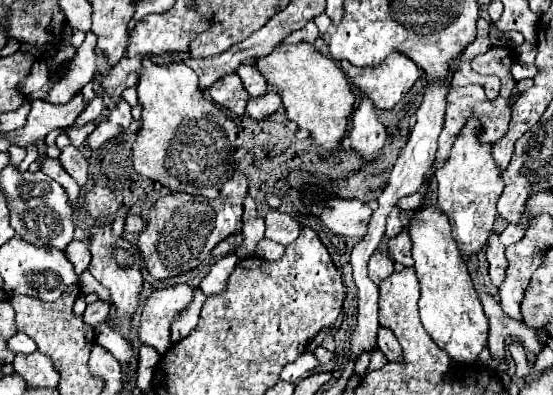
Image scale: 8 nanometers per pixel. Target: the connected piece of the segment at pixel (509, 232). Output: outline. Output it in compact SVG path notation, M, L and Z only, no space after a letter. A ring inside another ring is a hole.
M512 224L500 234L500 242L504 244L504 246L508 246L508 244L514 244L514 242L518 242L522 238L522 230L520 230L520 226L518 228L514 228Z

